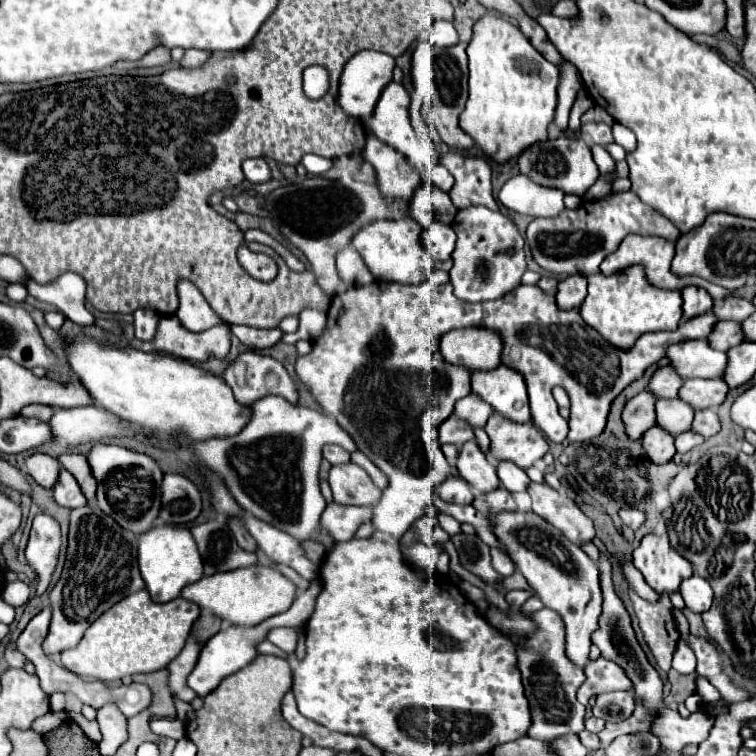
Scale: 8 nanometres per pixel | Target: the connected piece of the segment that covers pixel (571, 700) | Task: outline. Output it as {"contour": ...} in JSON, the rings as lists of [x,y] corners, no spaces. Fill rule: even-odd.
{"contour":[[[540,609],[530,613],[536,623],[536,631],[524,635],[524,643],[518,645],[518,665],[522,671],[522,683],[532,711],[530,737],[552,741],[566,733],[580,733],[584,729],[584,705],[578,703],[576,692],[586,679],[583,669],[572,665],[564,653],[565,624],[552,609]]]}

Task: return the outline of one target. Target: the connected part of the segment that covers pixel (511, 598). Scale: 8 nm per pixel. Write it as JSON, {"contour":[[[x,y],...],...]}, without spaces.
{"contour":[[[513,590],[506,594],[505,599],[509,606],[520,608],[531,597],[530,591]]]}

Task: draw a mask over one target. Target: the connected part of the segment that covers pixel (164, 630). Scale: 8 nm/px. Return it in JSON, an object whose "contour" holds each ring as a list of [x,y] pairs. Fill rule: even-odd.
{"contour":[[[146,589],[130,593],[128,597],[118,601],[116,605],[112,605],[112,609],[108,609],[104,615],[100,615],[86,629],[78,647],[62,651],[62,655],[60,655],[62,667],[66,667],[68,671],[72,671],[80,677],[88,677],[88,679],[94,677],[98,681],[118,681],[118,679],[122,679],[126,675],[134,675],[134,673],[160,671],[182,651],[182,647],[188,639],[188,633],[190,633],[194,621],[200,617],[200,612],[199,606],[181,597],[168,603],[154,603]]]}

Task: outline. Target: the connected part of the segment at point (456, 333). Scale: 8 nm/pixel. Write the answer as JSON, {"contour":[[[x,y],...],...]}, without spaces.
{"contour":[[[488,327],[454,329],[442,337],[442,355],[454,365],[474,369],[494,369],[500,365],[504,341]]]}

